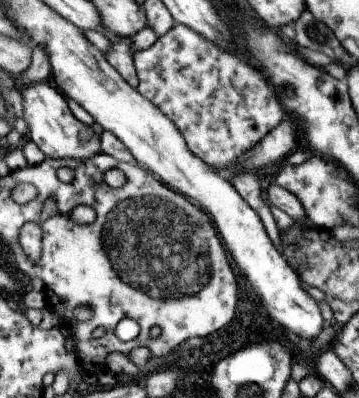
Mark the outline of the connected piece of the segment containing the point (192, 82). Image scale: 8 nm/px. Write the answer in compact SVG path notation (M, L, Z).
M178 23L168 34L161 36L149 49L134 52L134 60L139 78L137 89L175 121L191 151L199 156L204 164L220 169L232 167L237 172L231 179L231 185L255 209L255 212L262 219L268 238L272 241L275 249L282 253L281 234L274 224L270 207L264 199L264 193L260 191L258 180L256 180L258 179L257 171L244 171L242 168L238 171L237 167L233 166L236 163L235 160L260 142L265 134L282 120L285 114L283 106L280 105L272 86L264 79L262 72L256 71L234 54L221 49L199 32L182 23Z

